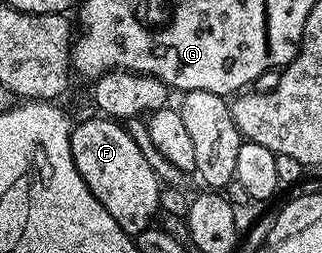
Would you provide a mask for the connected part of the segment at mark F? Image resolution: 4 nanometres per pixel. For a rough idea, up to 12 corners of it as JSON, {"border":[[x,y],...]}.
{"border":[[93,116],[72,160],[108,216],[151,229],[160,181],[127,127]]}

